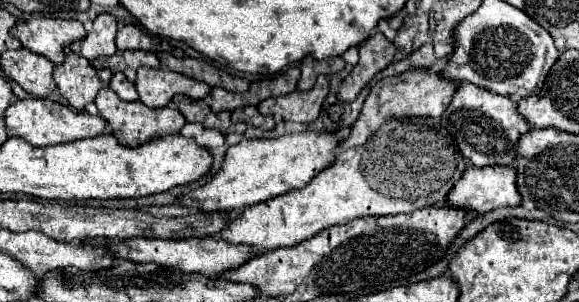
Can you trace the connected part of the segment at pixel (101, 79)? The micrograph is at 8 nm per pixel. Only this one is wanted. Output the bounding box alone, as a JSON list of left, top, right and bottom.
[54,49,110,111]

